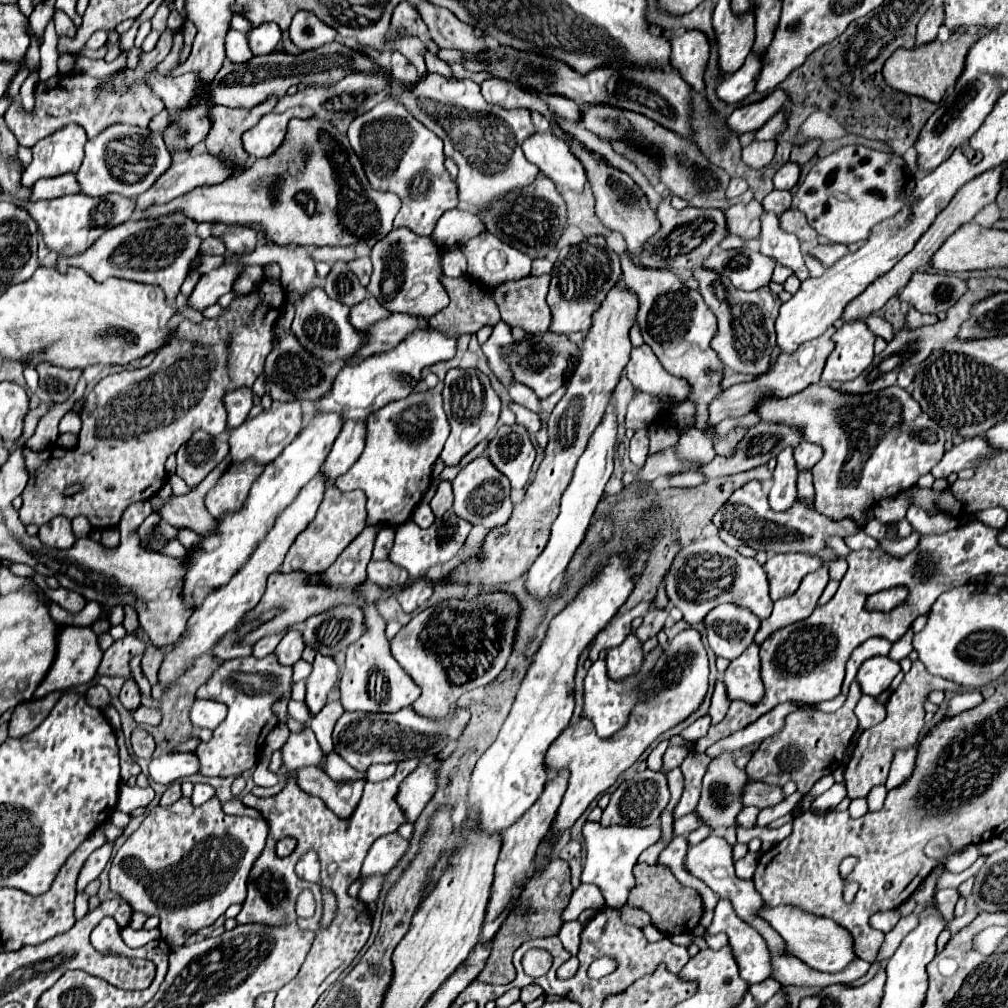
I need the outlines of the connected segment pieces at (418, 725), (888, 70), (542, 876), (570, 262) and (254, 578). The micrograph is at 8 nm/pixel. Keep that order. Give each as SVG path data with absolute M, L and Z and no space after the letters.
M405 707L395 715L345 711L335 723L333 745L335 745L335 753L341 755L351 767L355 767L357 771L367 771L373 763L391 763L391 761L399 763L411 757L437 755L441 749L445 749L449 743L455 743L463 735L469 717L471 717L469 711L459 707L453 707L451 715L443 719L429 719L417 715L411 707Z
M963 33L955 41L949 41L945 45L939 41L931 41L923 47L915 47L911 51L899 49L899 51L895 51L895 55L891 55L891 59L887 59L887 63L883 67L883 77L893 89L897 89L901 93L917 95L927 101L939 103L943 99L943 95L955 87L955 81L963 73L965 57L975 41L977 41L975 35Z
M555 859L549 861L545 865L545 869L537 875L533 875L527 883L525 889L521 893L521 899L517 903L517 907L509 913L505 925L501 927L501 931L497 931L495 939L493 939L493 947L491 947L491 955L487 959L485 969L481 971L477 981L485 981L485 983L493 983L493 985L507 985L515 979L515 967L511 963L511 957L515 953L515 949L525 943L527 939L533 937L551 937L559 933L561 927L561 913L563 913L563 905L567 905L567 899L571 897L571 871L567 867L565 861Z
M587 237L579 245L563 247L557 263L551 271L551 285L547 303L551 307L551 325L553 333L587 333L591 329L591 315L601 307L607 293L617 285L621 277L619 257L607 247L603 237Z
M319 471L305 487L303 491L299 491L299 495L295 497L295 501L279 513L279 517L275 519L273 527L267 531L267 535L259 541L257 549L251 553L251 557L247 559L247 563L219 589L215 589L213 593L209 593L205 597L205 601L195 609L195 613L191 615L189 623L187 623L187 633L183 635L181 643L175 645L175 649L165 657L165 661L161 663L161 669L159 669L159 681L165 683L165 685L171 685L183 671L185 671L185 665L189 665L197 655L203 655L207 653L215 641L219 641L227 631L231 631L231 627L235 627L257 603L259 599L263 597L265 593L265 583L267 583L267 577L275 571L279 571L279 567L283 565L283 559L289 551L289 547L293 545L293 541L297 539L299 533L303 533L309 523L315 519L317 515L317 509L323 501L323 493L327 489L327 483L325 483L325 473Z

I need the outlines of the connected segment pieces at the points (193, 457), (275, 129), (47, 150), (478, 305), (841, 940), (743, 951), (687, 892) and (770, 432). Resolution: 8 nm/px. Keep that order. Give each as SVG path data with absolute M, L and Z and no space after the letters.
M193 431L177 451L177 475L189 485L197 487L207 473L221 463L229 453L229 443L223 437L211 437L205 431Z
M293 107L293 109L287 109L283 113L271 111L271 113L263 115L255 127L245 131L245 135L243 135L245 151L253 159L271 157L283 145L285 135L287 135L287 125L291 119L293 117L311 119L313 115L315 113L309 107Z
M65 125L57 133L41 139L31 151L33 151L33 163L23 171L21 185L31 187L41 177L59 177L63 173L75 173L79 169L79 163L83 161L83 145L87 143L87 135L79 125Z
M441 277L451 303L431 317L431 329L451 331L451 335L477 333L483 325L499 323L499 309L491 299L479 299L483 289L469 277Z
M777 905L777 907L763 907L759 911L761 919L767 921L783 939L785 951L797 959L801 959L805 965L817 971L837 973L841 971L849 961L855 959L855 953L851 951L851 935L843 927L839 927L833 919L817 917L807 911L801 911L793 905Z
M719 899L709 933L727 933L739 973L747 983L761 983L773 977L771 953L765 939L743 919L737 917L729 899Z
M637 863L633 869L635 875L635 887L629 893L627 905L635 909L643 909L645 913L651 915L651 923L663 931L663 935L679 935L679 933L691 933L703 915L703 903L701 895L691 889L683 887L675 875L671 875L669 867L659 867L659 865L647 865L647 863Z
M759 423L747 431L743 443L739 443L737 455L731 459L715 457L709 465L699 467L709 477L725 477L749 471L777 457L785 447L797 447L803 439L801 431L785 423Z

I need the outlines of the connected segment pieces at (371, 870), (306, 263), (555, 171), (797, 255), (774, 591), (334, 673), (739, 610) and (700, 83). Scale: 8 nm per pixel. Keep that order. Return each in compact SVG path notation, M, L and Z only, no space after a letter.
M397 832L379 837L371 845L367 859L363 861L361 875L363 877L387 875L399 863L399 859L405 855L407 847L409 847L409 841L403 839Z
M257 243L257 249L249 255L239 255L239 263L243 265L267 265L277 263L281 267L281 279L285 291L297 291L305 295L313 287L315 279L315 261L305 251L305 247L291 245L273 245L273 243Z
M537 131L531 137L527 137L523 141L523 153L559 189L583 191L587 177L581 161L571 153L569 145L551 131Z
M763 213L761 215L761 253L775 259L779 265L789 267L799 281L805 281L809 277L809 271L803 263L801 243L795 239L795 235L785 233L779 227L779 217L775 213Z
M785 553L773 555L765 563L765 573L769 579L771 601L789 597L797 591L803 575L819 569L819 559L805 553Z
M325 655L315 657L313 671L307 677L307 695L305 695L305 705L309 707L311 715L317 715L327 703L327 697L335 689L335 683L339 679L339 671L341 667L333 661L333 657Z
M731 603L715 607L705 617L711 649L717 657L725 657L729 661L737 659L753 643L759 625L761 621L755 619L751 611L743 611L743 607L731 607Z
M683 31L681 35L671 35L669 43L671 43L669 65L673 65L693 89L705 95L703 76L705 63L709 59L707 37L701 31Z

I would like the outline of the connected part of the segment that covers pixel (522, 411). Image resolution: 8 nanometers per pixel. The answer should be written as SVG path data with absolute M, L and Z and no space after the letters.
M513 401L510 402L509 408L515 413L516 422L525 426L530 434L535 434L540 430L541 421L536 413L521 407Z

